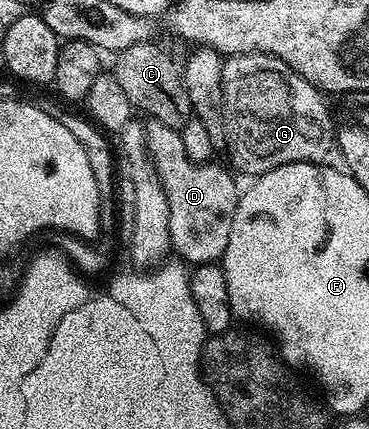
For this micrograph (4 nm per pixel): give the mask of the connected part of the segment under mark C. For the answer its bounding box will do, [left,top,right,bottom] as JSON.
[114,42,192,129]

